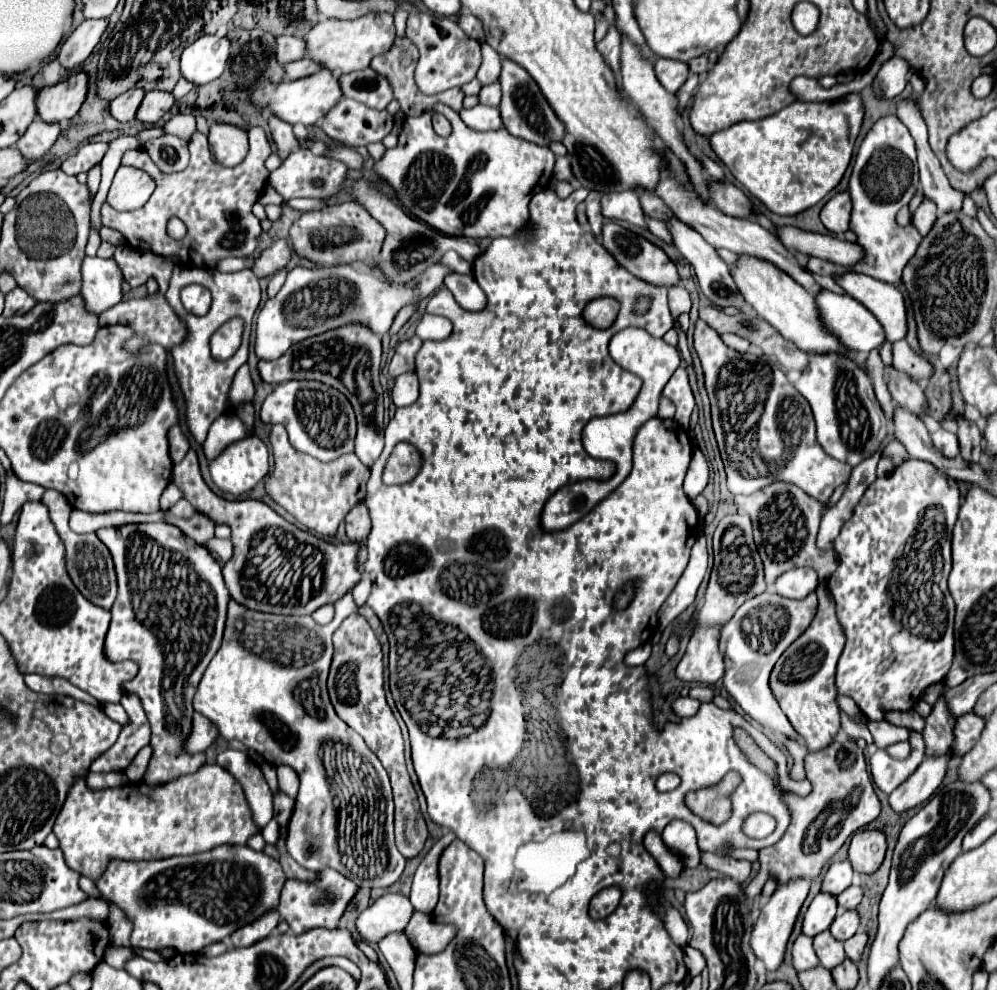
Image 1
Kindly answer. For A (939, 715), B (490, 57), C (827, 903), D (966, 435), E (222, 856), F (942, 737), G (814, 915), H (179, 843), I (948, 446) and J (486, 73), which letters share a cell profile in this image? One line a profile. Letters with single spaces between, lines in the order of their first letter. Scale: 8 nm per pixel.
A F
B J
C G
D
E
H
I

